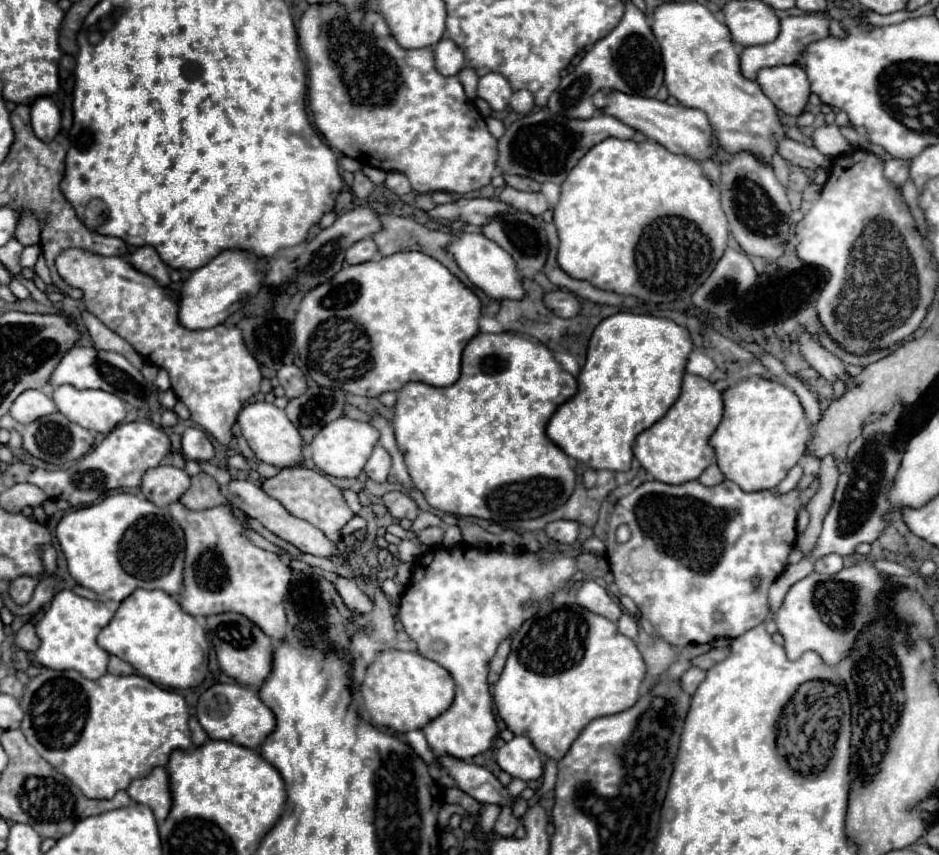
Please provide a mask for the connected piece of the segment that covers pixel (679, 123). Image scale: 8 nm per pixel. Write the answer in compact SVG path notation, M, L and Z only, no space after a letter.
M603 90L597 92L593 98L593 104L599 112L613 116L621 120L623 124L643 132L647 138L659 142L669 152L685 154L693 160L703 160L711 156L711 124L707 116L701 110L685 108L685 106L669 106L667 102L661 102L657 98L645 98L645 96L629 96L617 90Z

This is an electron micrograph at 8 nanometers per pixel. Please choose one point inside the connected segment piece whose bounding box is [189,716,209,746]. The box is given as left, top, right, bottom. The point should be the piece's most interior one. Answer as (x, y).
(199, 735)

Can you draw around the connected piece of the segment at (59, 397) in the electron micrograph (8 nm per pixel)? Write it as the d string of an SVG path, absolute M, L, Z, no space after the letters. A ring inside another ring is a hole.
M69 384L55 388L53 402L71 422L101 434L109 434L127 414L125 402L115 394L103 390L77 390Z

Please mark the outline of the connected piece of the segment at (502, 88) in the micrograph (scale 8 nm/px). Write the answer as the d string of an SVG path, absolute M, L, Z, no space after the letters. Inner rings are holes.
M485 74L479 78L479 88L477 88L479 98L483 98L493 110L503 110L509 104L509 98L513 96L513 90L509 82L501 74Z

